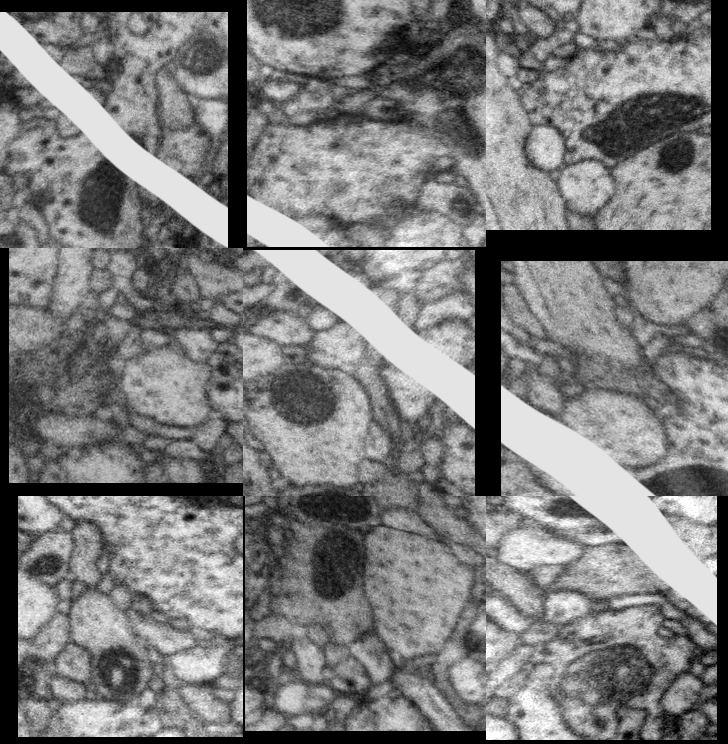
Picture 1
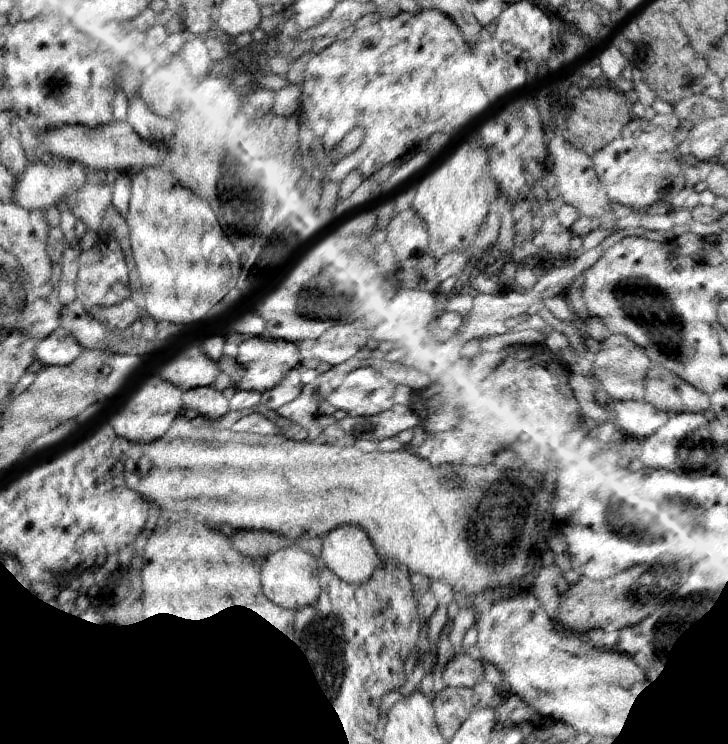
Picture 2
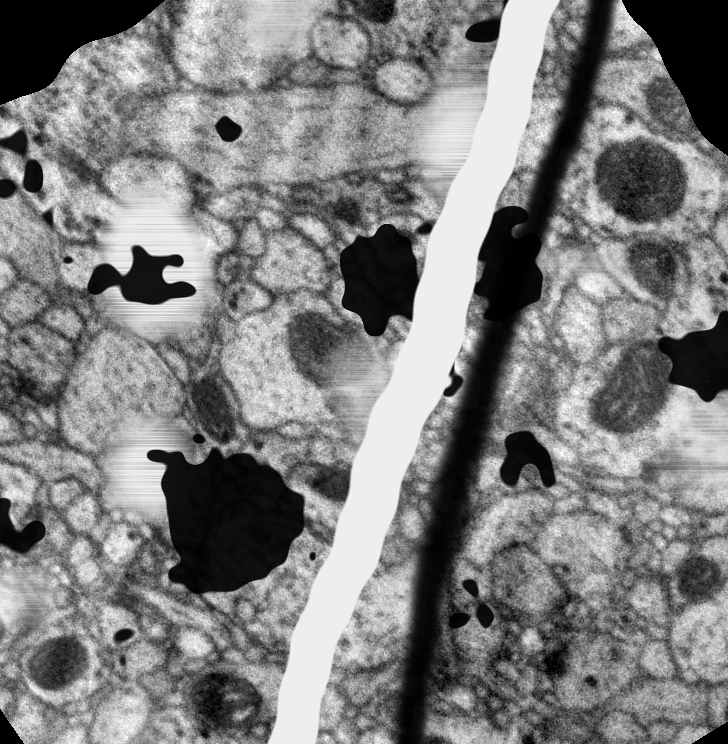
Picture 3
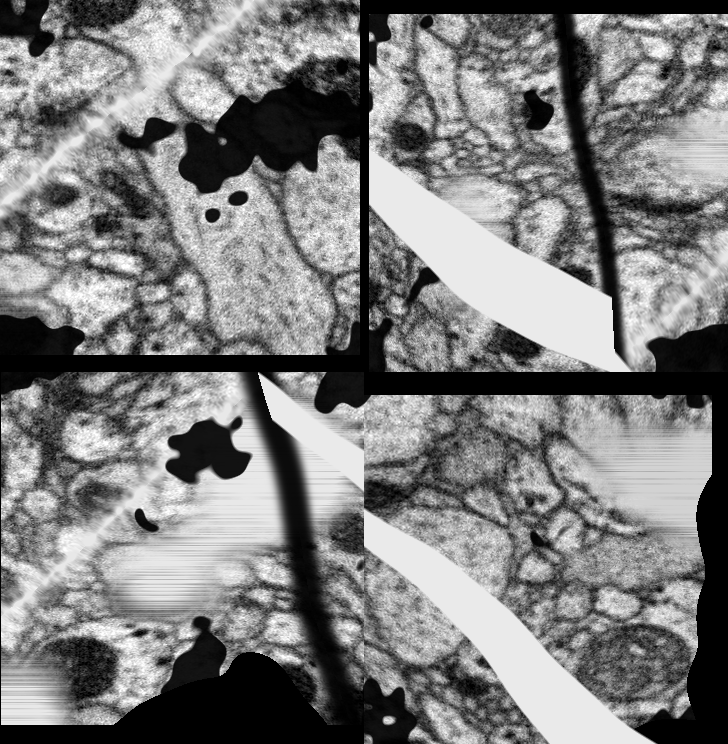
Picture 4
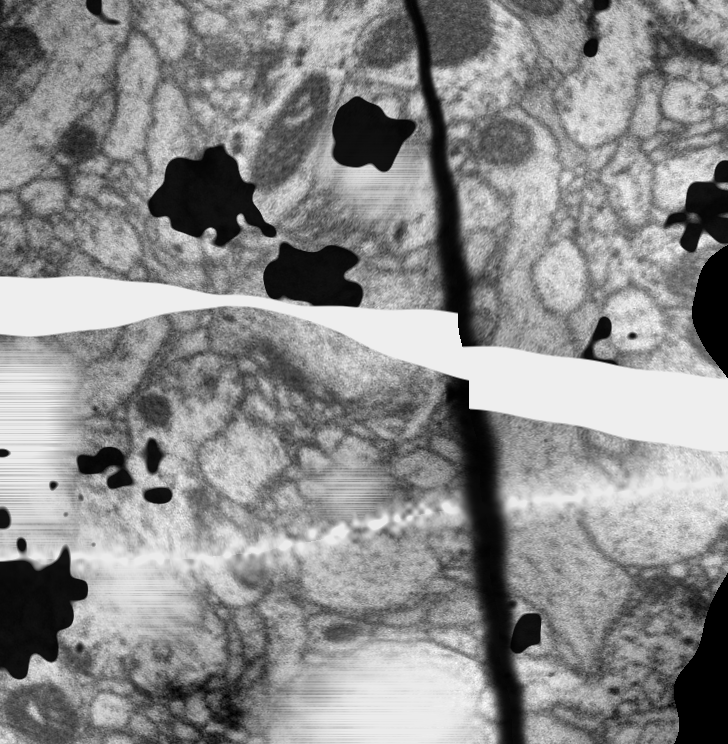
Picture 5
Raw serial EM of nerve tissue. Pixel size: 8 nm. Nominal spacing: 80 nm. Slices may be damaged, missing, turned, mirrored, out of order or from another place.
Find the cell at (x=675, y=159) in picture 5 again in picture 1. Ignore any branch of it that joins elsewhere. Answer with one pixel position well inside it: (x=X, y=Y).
(x=614, y=2)

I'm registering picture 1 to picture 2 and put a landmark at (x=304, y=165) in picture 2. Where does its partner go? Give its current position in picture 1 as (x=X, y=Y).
(x=269, y=559)

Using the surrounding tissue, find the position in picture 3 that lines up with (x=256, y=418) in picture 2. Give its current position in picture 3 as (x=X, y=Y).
(x=287, y=196)

